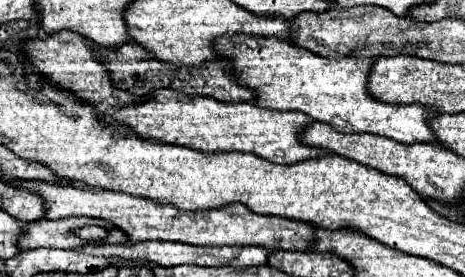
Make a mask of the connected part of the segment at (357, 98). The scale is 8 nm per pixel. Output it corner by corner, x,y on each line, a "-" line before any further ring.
234,34
234,36
218,38
218,40
214,42
214,46
216,46
216,50
218,50
220,56
234,60
232,66
234,66
234,74
236,74
236,78
240,80
240,84
244,84
244,86
256,90
256,98
254,98
254,102
256,102
258,106
262,106
262,108
270,108
270,110
298,110
298,112
304,112
304,114
312,116
314,120
320,120
320,122
330,124
330,126
332,126
334,130
338,130
338,132
348,132
348,134
350,134
350,132
370,132
370,134
378,134
378,136
394,138
396,142
402,142
402,144
428,142
428,144
438,144
438,146
442,146
442,144
436,140
436,134
434,134
432,128
430,128
430,120
438,114
434,108
424,106
424,104
390,104
390,102
380,102
378,98
374,98
374,96
368,92
368,78
370,78
370,70
372,70
372,64
374,64
372,58
340,58
340,60
330,60
330,58
322,58
322,56
318,56
318,54
312,54
312,52
308,52
306,48
294,46
292,42
286,42
286,40
258,38
258,36
244,36
244,34
242,34
242,36
236,36
236,34

